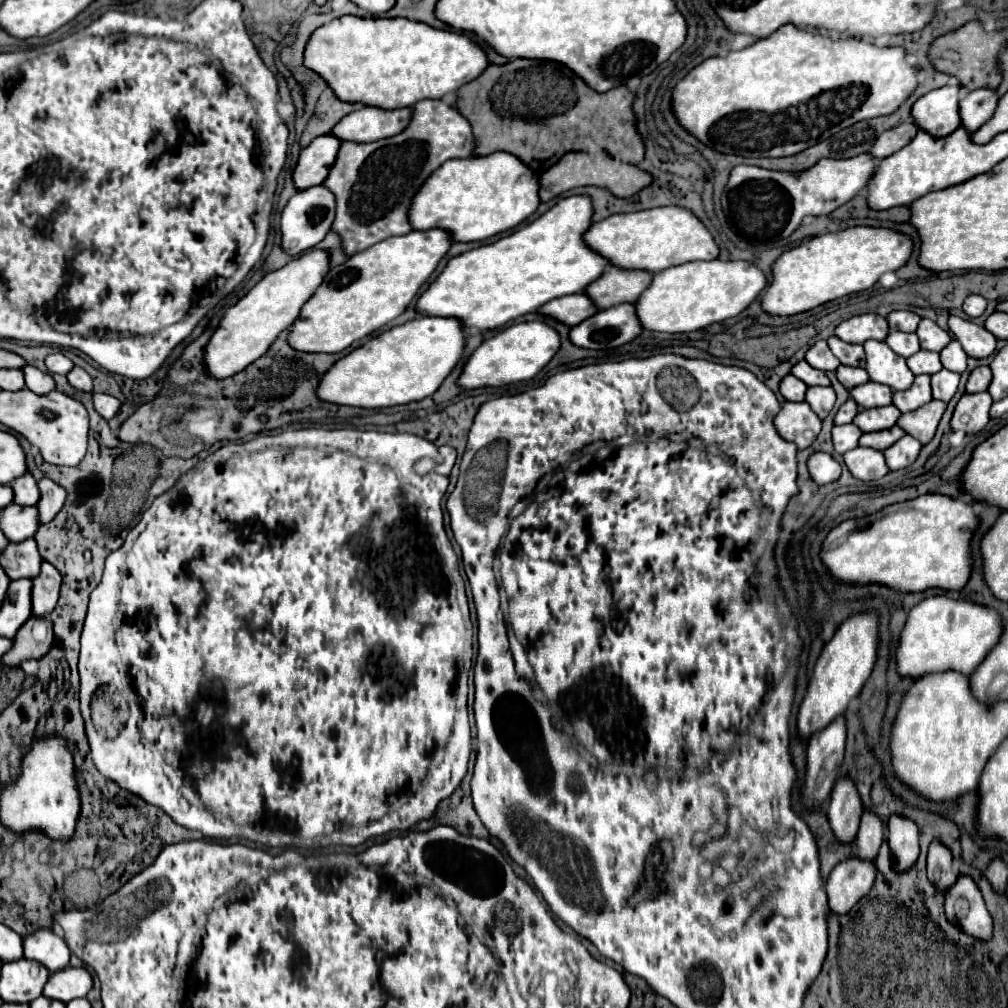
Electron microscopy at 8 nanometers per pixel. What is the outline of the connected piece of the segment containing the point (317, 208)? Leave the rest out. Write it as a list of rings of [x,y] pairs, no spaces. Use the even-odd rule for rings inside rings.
[[[312,187],[312,189],[304,189],[298,191],[284,207],[282,211],[282,219],[280,219],[280,233],[282,233],[282,241],[280,247],[284,253],[288,253],[290,257],[300,255],[302,251],[312,249],[314,245],[318,245],[326,233],[330,231],[330,225],[334,221],[334,195],[326,189],[326,187]]]

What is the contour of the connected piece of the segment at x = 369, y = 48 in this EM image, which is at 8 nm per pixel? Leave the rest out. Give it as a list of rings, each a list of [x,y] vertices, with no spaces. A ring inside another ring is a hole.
[[[346,15],[324,23],[310,35],[304,49],[304,67],[318,73],[340,101],[390,111],[412,107],[422,99],[442,99],[458,91],[464,83],[476,79],[488,67],[488,61],[474,41],[456,31],[442,31],[408,19],[360,19]]]

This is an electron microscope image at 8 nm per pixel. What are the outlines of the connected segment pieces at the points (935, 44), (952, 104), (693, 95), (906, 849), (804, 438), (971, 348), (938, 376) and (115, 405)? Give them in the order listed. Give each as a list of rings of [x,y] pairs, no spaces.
[[[970,21],[964,27],[934,39],[930,45],[930,51],[928,51],[928,59],[936,71],[956,77],[964,91],[996,89],[1000,85],[1000,77],[1002,77],[1002,73],[998,71],[998,65],[996,65],[996,57],[1004,45],[1006,45],[1006,41],[1004,41],[1002,31],[986,33],[978,21]]]
[[[946,85],[922,95],[912,105],[914,123],[932,133],[932,137],[944,137],[960,127],[958,101],[960,101],[960,85]]]
[[[784,25],[754,45],[732,51],[726,57],[710,57],[696,65],[672,89],[670,107],[676,121],[700,143],[718,153],[742,157],[788,157],[796,155],[834,133],[880,115],[894,113],[916,89],[916,67],[906,63],[902,47],[876,47],[860,39],[830,41],[828,35],[812,35]]]
[[[892,815],[888,821],[888,847],[898,871],[908,871],[918,859],[918,827],[906,817]]]
[[[782,403],[780,413],[774,419],[774,427],[782,439],[796,443],[798,449],[806,449],[812,445],[816,435],[820,433],[822,421],[814,415],[808,403]]]
[[[950,317],[948,329],[952,331],[954,339],[960,341],[960,345],[968,357],[984,359],[984,357],[990,357],[996,349],[996,337],[990,331],[986,331],[984,327],[972,323],[968,319]]]
[[[942,369],[942,371],[934,373],[932,375],[932,385],[930,385],[932,387],[932,397],[948,403],[958,389],[958,379],[960,379],[960,375],[952,373],[948,369]]]
[[[94,393],[94,395],[92,395],[92,403],[94,403],[94,409],[96,409],[106,421],[112,419],[112,417],[118,413],[118,409],[120,409],[120,401],[118,401],[116,397],[104,395],[104,393]]]

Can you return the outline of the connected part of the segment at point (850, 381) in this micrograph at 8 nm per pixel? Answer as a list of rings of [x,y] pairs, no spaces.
[[[840,365],[840,367],[836,369],[836,377],[838,377],[838,381],[840,381],[846,389],[852,389],[852,387],[858,387],[858,385],[870,381],[866,369],[848,367],[848,365]]]

